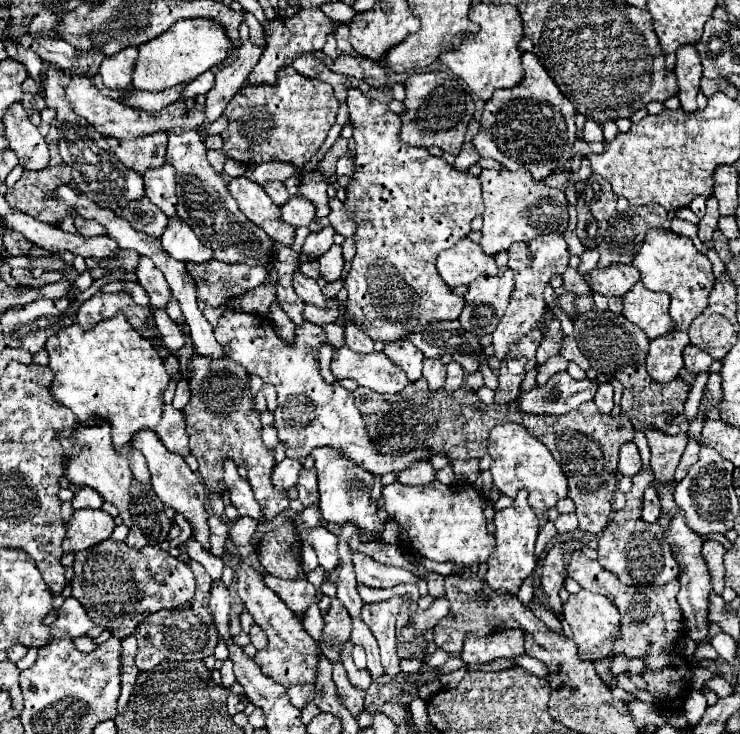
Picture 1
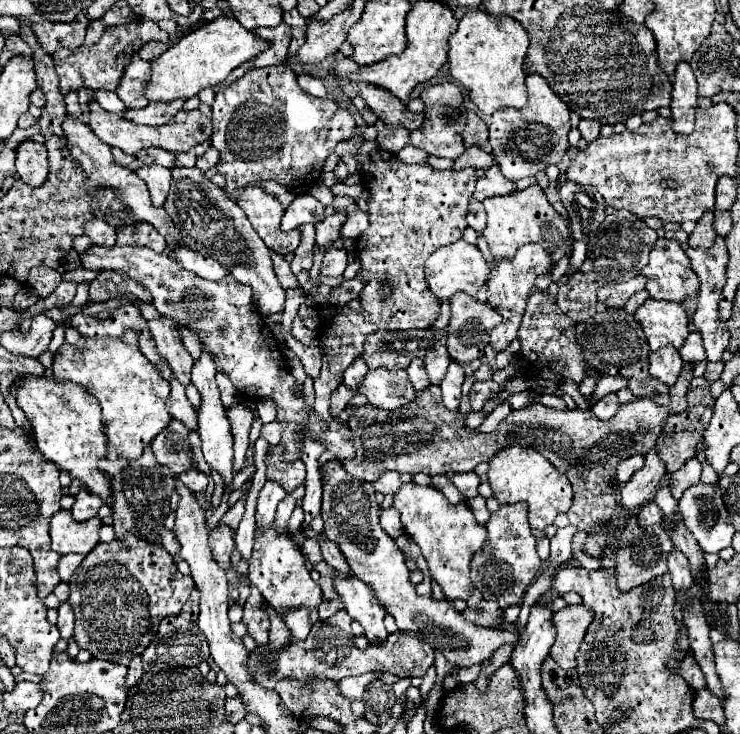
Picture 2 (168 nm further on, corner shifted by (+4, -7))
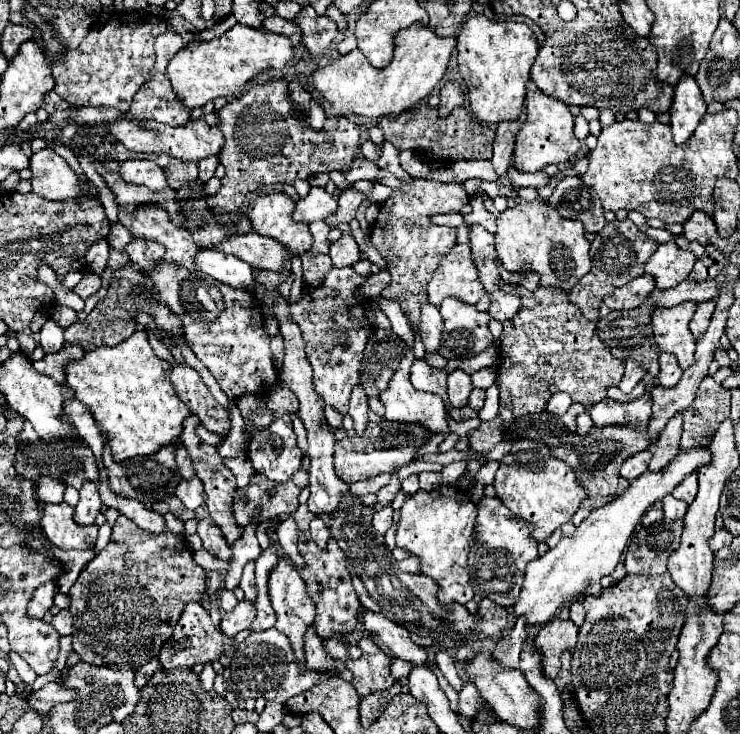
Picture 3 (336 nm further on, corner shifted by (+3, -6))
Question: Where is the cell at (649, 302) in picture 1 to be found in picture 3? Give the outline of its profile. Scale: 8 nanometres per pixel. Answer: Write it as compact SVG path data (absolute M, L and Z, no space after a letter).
M683 302L673 308L657 308L651 314L653 336L659 350L675 354L683 370L693 364L695 340L691 336L689 322L695 314L695 308L695 302Z

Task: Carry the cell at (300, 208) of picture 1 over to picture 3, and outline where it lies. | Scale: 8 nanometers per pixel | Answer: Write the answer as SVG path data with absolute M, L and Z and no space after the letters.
M313 186L309 194L297 202L293 220L311 224L317 220L325 220L329 214L333 214L333 210L337 210L337 200L331 194L327 194L323 188Z

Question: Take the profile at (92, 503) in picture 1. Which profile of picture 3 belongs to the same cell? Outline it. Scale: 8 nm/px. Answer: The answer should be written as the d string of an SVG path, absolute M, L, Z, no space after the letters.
M85 482L79 490L79 504L75 506L75 522L77 524L93 524L95 516L101 512L101 498L95 482Z

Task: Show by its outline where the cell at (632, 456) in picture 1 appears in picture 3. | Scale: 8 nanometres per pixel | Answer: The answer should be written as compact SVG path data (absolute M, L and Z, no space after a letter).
M649 450L635 454L633 458L629 458L629 460L621 466L621 476L627 478L629 482L635 480L635 478L639 478L639 476L647 470L649 460L651 460L651 452L649 452Z

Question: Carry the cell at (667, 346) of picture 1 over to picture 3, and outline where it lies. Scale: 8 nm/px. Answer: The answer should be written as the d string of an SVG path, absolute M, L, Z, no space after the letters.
M659 354L659 366L661 366L661 374L659 374L659 384L665 388L671 388L679 382L683 370L677 364L677 358L673 358L673 354Z

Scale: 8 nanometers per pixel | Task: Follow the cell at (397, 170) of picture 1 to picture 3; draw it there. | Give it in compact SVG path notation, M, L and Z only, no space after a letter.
M411 178L411 182L401 180L401 186L379 208L379 216L371 226L371 242L377 252L387 260L385 270L391 274L391 282L381 292L381 296L401 306L409 326L419 326L421 306L427 304L425 286L433 270L437 270L441 258L457 244L457 228L439 226L431 218L433 214L461 212L461 208L467 204L469 194L465 192L463 182Z

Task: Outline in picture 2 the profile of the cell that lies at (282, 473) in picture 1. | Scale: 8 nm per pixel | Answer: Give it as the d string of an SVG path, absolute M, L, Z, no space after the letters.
M266 483L260 491L258 497L258 505L256 505L256 527L258 531L264 531L264 527L268 527L268 523L274 521L274 513L276 513L276 505L284 499L286 491L278 485L278 483Z

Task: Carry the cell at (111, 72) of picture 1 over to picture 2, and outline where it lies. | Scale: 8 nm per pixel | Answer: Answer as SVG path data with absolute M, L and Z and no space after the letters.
M136 55L136 59L132 59L132 63L126 67L124 77L116 91L116 95L124 101L126 109L142 109L150 105L150 101L144 95L148 75L150 75L150 61L144 61Z

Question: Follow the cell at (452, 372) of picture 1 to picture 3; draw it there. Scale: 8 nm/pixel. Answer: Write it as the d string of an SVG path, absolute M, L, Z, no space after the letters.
M461 368L453 370L447 376L447 394L449 394L449 402L451 402L453 408L467 406L467 398L469 398L469 392L471 390L473 390L471 378Z

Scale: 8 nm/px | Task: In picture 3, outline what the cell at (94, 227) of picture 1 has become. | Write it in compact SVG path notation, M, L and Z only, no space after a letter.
M121 222L111 224L111 230L107 234L107 242L113 250L123 250L131 238L133 238L133 234L129 234L129 230L125 230L125 226L121 226Z

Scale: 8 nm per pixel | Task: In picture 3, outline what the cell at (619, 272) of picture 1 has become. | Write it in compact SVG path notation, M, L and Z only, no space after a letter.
M643 274L639 278L633 278L629 284L613 290L609 296L603 298L603 304L611 310L631 310L643 304L645 296L653 290L653 276Z

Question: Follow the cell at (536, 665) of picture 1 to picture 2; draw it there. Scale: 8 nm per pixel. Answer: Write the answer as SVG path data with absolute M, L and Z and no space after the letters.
M480 665L462 667L462 669L456 673L456 679L458 679L460 683L470 683L470 681L474 681L474 679L478 677L478 673L480 673Z

